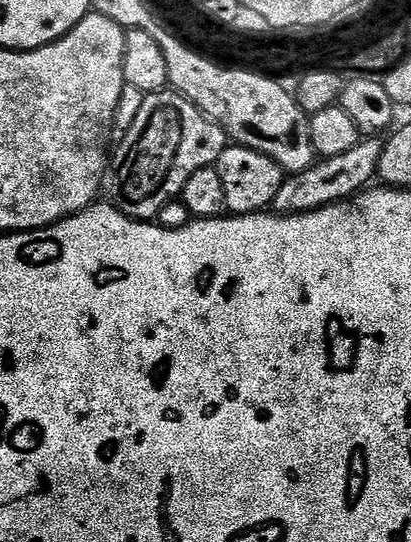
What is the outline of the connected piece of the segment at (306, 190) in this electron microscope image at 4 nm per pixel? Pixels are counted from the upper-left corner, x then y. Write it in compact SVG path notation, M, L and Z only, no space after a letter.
M362 138L352 150L348 150L348 154L327 156L319 159L308 170L287 175L282 181L280 190L276 190L273 211L280 216L295 216L301 212L311 212L317 208L323 208L326 204L337 204L340 200L349 200L351 196L358 195L378 175L382 146L381 139Z

